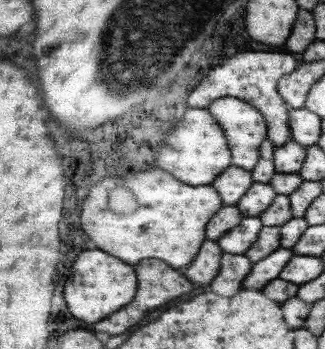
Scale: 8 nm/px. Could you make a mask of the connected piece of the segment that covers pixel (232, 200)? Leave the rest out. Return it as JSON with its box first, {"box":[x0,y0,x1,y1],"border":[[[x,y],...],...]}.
{"box":[212,165,253,206],"border":[[[231,165],[224,173],[221,173],[220,177],[217,177],[212,186],[220,193],[225,206],[235,206],[251,188],[253,182],[250,171]]]}

